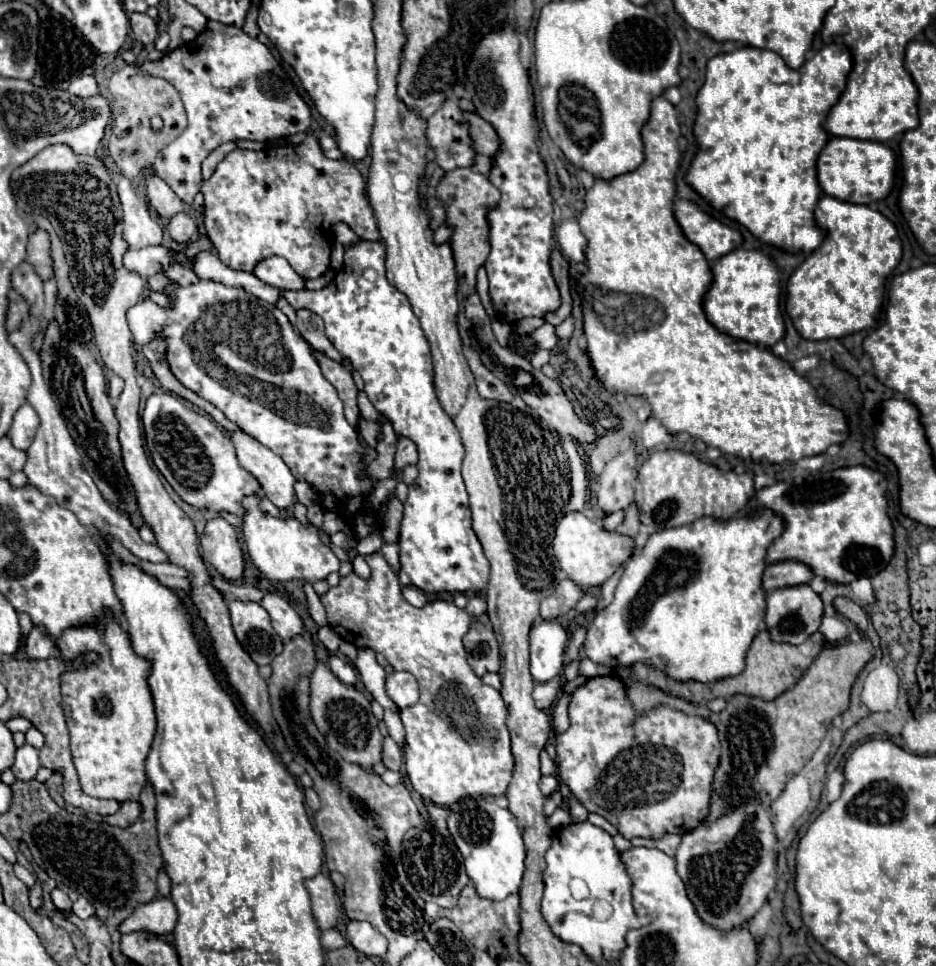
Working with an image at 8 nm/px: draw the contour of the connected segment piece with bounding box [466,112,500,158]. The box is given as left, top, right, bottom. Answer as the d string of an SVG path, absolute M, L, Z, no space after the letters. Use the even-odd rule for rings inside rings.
M466 112L466 118L468 118L468 124L472 126L472 140L476 142L478 154L494 158L500 150L500 138L492 128L492 124L480 118L478 114L470 114L470 112Z

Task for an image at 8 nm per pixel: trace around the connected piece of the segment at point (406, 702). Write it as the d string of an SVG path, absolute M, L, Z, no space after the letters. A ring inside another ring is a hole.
M392 672L386 676L386 694L398 706L414 706L418 702L418 682L410 672Z

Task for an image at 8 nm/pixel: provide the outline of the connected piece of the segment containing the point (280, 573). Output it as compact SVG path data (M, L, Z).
M258 496L244 498L244 542L248 548L248 554L254 562L254 566L268 578L276 582L290 582L290 580L302 580L314 584L316 580L326 580L330 572L340 570L340 560L334 556L330 546L326 546L320 536L334 534L344 528L344 522L334 514L326 512L326 518L320 526L314 524L302 524L296 518L272 518L258 510Z

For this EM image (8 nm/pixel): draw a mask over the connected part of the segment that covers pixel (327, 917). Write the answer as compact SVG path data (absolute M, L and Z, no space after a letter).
M318 874L316 878L306 882L306 890L312 900L312 916L320 930L330 930L338 926L340 910L336 904L336 892L334 884L328 876Z

